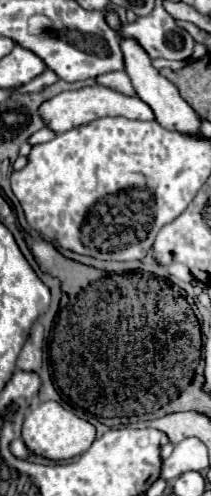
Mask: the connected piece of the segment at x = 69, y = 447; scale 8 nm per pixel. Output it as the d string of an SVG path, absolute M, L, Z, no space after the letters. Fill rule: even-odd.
M49 400L39 404L23 422L23 442L27 448L43 458L49 460L73 460L75 456L83 454L95 440L95 426L87 420L75 416L73 412L65 410L61 404Z

